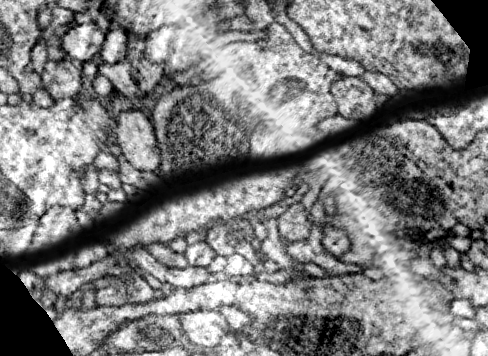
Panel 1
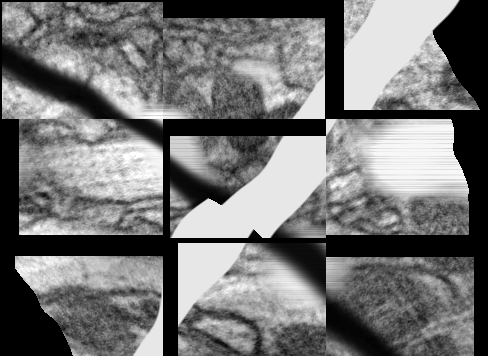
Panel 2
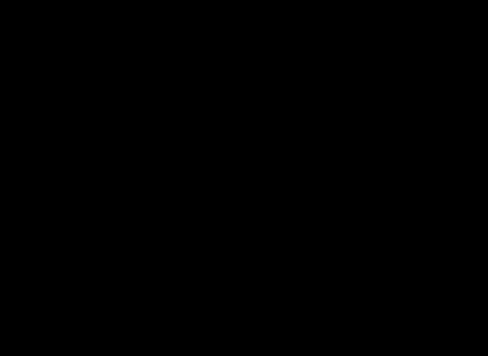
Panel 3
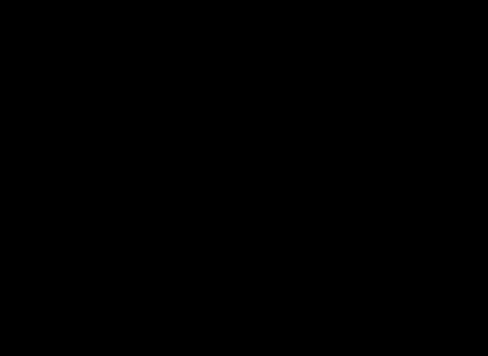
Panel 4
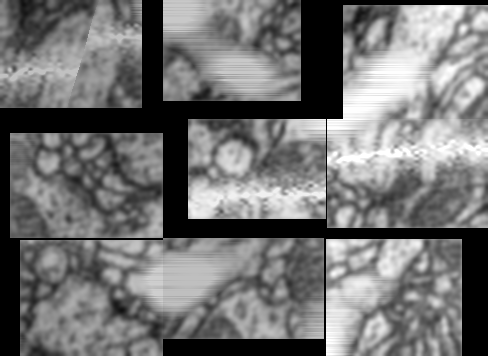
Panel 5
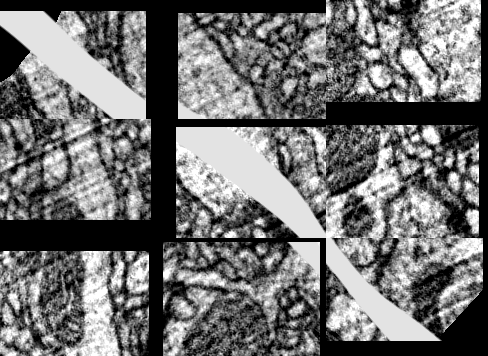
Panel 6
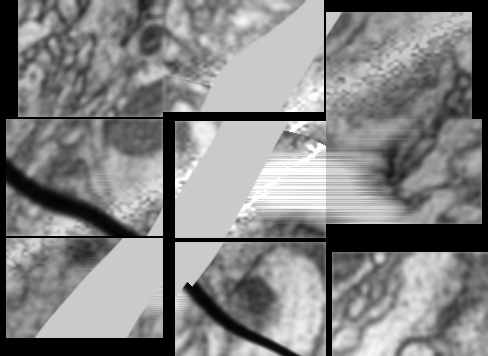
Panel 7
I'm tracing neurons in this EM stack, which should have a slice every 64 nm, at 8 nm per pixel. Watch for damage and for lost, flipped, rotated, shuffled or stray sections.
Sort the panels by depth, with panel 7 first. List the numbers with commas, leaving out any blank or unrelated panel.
7, 2, 6, 1, 5

